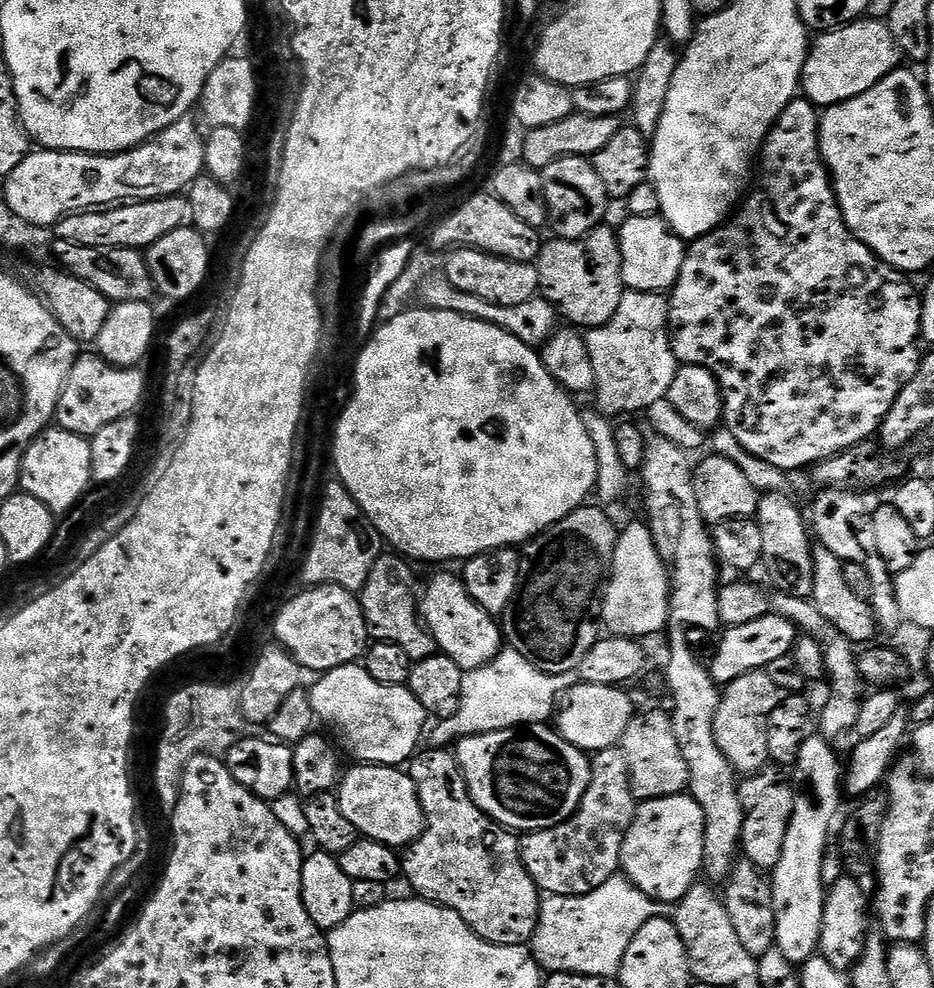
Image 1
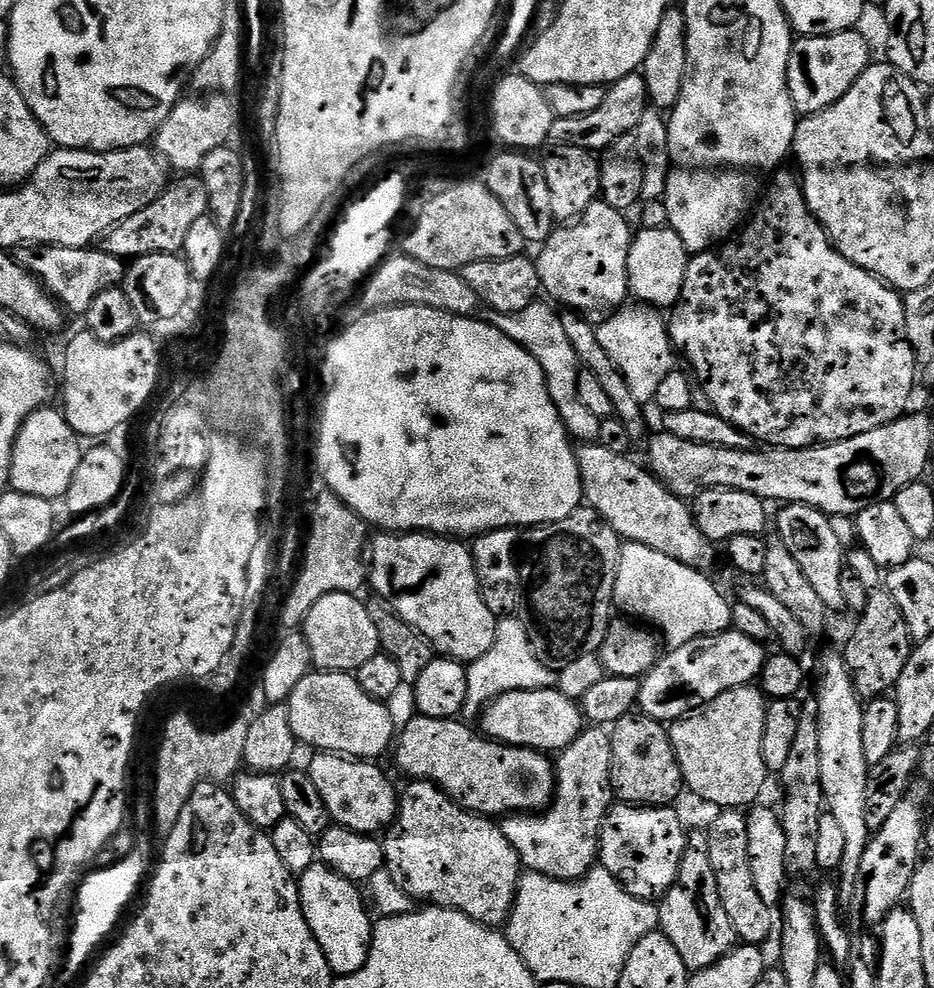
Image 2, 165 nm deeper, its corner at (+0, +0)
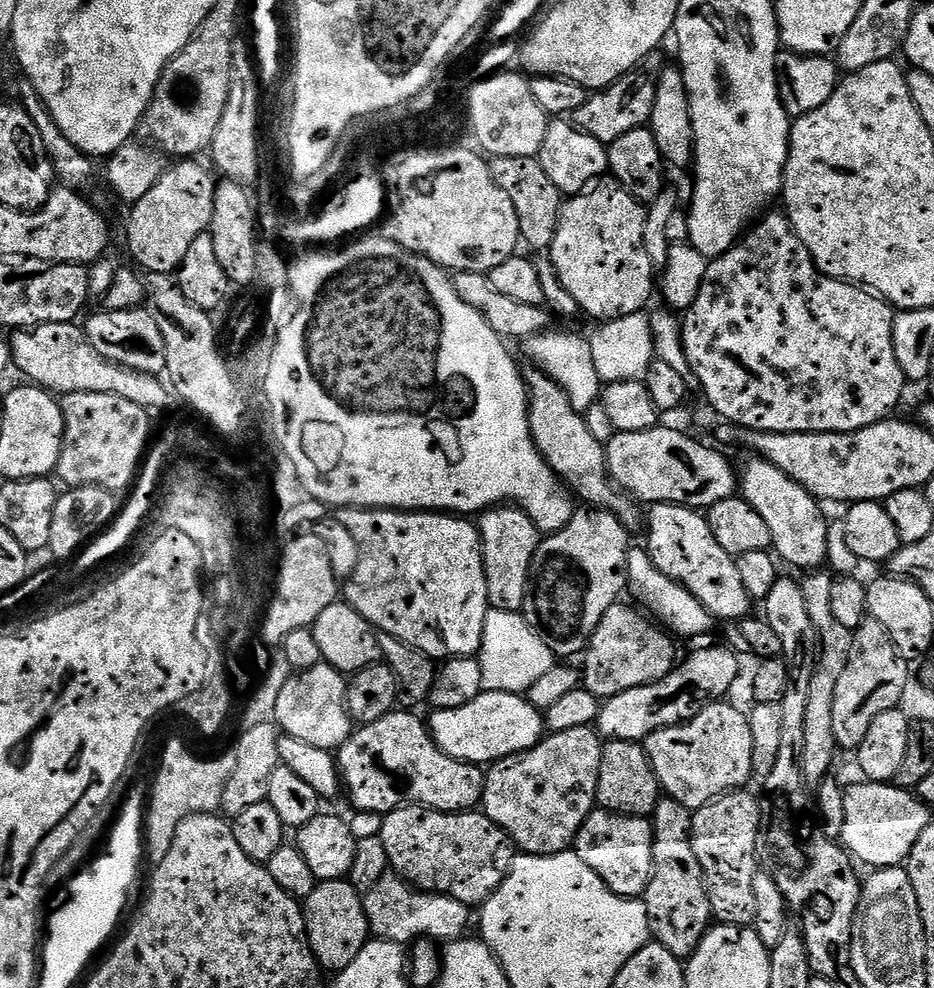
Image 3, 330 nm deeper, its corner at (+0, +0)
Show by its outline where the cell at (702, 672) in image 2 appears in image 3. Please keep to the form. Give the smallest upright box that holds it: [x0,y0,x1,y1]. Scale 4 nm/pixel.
[595,648,740,742]

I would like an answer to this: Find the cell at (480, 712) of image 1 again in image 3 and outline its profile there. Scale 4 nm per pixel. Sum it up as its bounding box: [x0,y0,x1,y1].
[478,608,558,694]

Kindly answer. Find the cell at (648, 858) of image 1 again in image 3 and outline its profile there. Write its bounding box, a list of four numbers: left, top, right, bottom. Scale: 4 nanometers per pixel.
[574,807,654,897]

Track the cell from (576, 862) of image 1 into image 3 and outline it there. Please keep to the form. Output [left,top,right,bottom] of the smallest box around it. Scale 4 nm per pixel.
[482,726,604,856]

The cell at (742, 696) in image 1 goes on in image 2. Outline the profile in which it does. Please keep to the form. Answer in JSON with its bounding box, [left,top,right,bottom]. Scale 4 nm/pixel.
[668,686,770,810]

